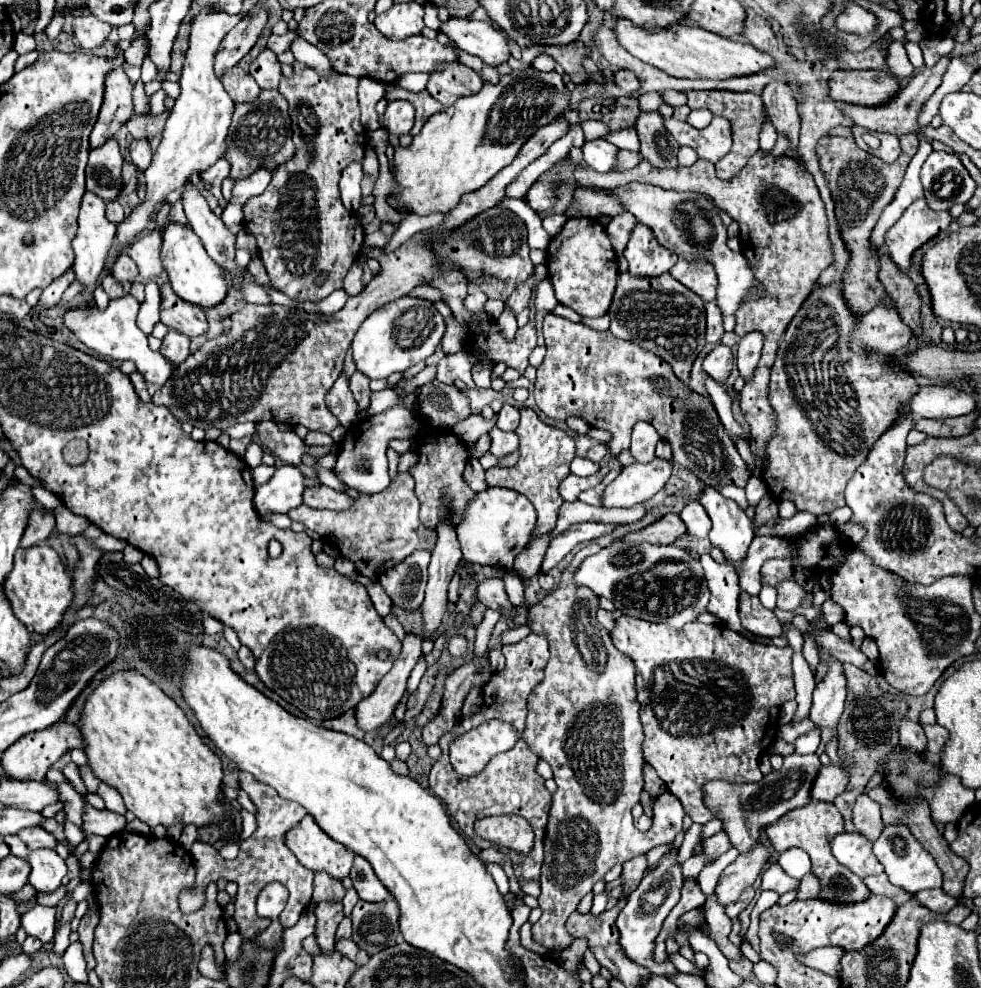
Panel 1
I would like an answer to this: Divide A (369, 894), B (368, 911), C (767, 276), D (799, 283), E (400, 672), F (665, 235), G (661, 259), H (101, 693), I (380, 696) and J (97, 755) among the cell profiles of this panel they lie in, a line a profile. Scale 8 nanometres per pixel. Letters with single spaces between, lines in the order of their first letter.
A
B
C D
E I
F
G
H J

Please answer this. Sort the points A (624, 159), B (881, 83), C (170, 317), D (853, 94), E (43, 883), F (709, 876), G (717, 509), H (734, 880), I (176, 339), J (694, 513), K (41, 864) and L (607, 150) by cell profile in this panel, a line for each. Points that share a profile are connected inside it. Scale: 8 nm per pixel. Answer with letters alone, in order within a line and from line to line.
A
B D
C
E K
F
G
H
I
J
L

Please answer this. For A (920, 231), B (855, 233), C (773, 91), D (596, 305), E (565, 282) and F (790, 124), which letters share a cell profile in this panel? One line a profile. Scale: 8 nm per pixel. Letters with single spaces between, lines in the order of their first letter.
A
B
C F
D E

